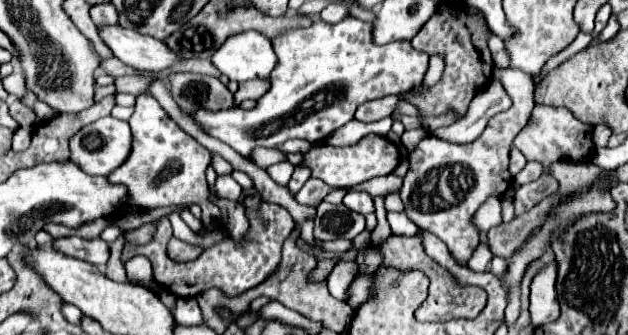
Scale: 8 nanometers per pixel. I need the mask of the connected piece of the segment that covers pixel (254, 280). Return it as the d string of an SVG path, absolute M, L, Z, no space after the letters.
M262 201L256 209L246 209L246 217L250 223L250 229L242 237L242 241L234 241L230 235L226 235L220 243L214 243L210 249L206 249L198 259L176 263L168 257L166 245L172 239L172 227L168 217L160 217L156 221L156 233L150 243L146 245L126 245L122 251L122 263L130 261L136 255L144 255L150 259L154 267L156 283L170 289L178 297L196 297L206 289L220 289L226 293L226 297L238 297L240 293L246 293L248 289L264 283L280 265L282 259L282 243L288 237L294 219L290 213L274 203Z

